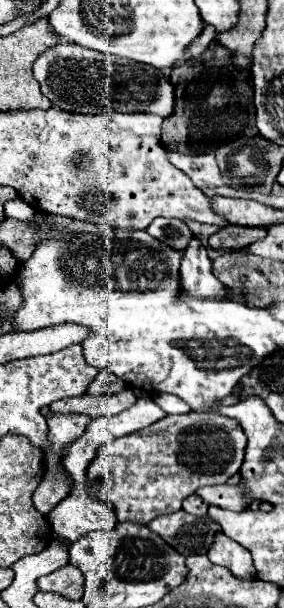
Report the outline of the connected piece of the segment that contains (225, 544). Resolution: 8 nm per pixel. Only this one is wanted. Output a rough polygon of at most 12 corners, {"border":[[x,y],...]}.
{"border":[[222,532],[206,556],[236,578],[258,578],[250,552]]}

